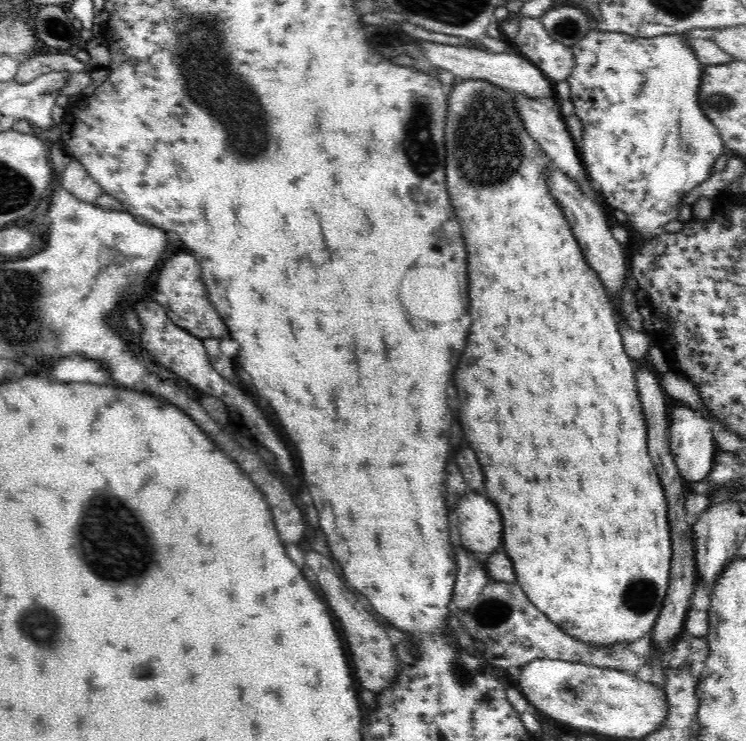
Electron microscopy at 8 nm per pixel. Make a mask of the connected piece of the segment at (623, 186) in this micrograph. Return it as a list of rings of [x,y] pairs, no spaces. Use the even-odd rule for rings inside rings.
[[[591,30],[588,35],[583,36],[574,46],[571,46],[575,56],[575,65],[567,78],[570,85],[570,100],[573,102],[575,113],[580,117],[583,124],[583,145],[581,148],[581,159],[586,167],[590,184],[595,191],[598,191],[599,199],[607,202],[614,209],[622,210],[628,214],[628,225],[649,242],[660,238],[665,232],[665,224],[677,219],[680,206],[684,195],[690,190],[695,189],[699,184],[708,180],[714,173],[712,166],[718,156],[727,153],[721,133],[718,132],[716,125],[705,115],[704,108],[698,102],[698,90],[700,80],[702,80],[703,65],[694,55],[692,47],[686,43],[687,34],[683,35],[660,35],[652,38],[635,37],[618,32],[602,32]]]

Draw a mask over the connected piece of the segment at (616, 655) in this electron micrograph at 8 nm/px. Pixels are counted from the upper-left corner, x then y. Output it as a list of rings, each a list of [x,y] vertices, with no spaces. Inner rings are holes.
[[[489,582],[480,596],[467,608],[463,621],[466,632],[474,640],[480,639],[484,643],[485,651],[481,656],[494,668],[498,666],[502,670],[508,670],[512,666],[522,667],[530,660],[548,658],[590,664],[600,668],[614,668],[619,671],[625,670],[626,673],[637,675],[641,673],[645,678],[650,672],[650,656],[634,652],[630,643],[614,643],[596,647],[566,634],[531,603],[517,582]]]

